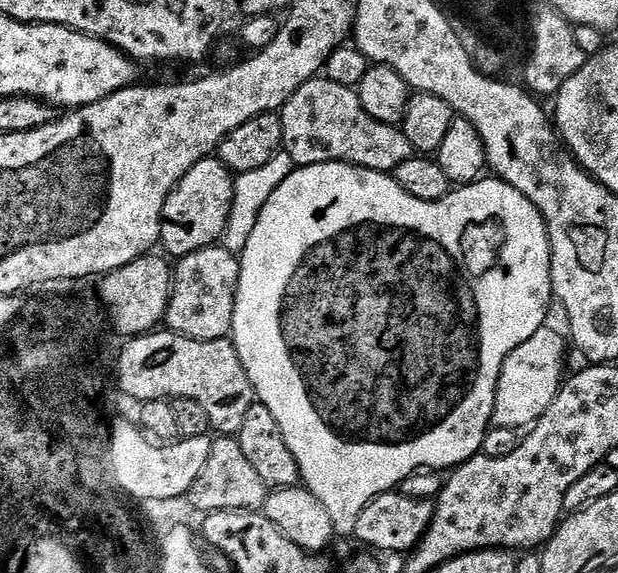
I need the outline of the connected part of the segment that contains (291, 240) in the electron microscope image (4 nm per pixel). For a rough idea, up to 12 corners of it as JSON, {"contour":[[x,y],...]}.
{"contour":[[298,167],[232,342],[353,536],[483,450],[546,322],[550,234]]}

